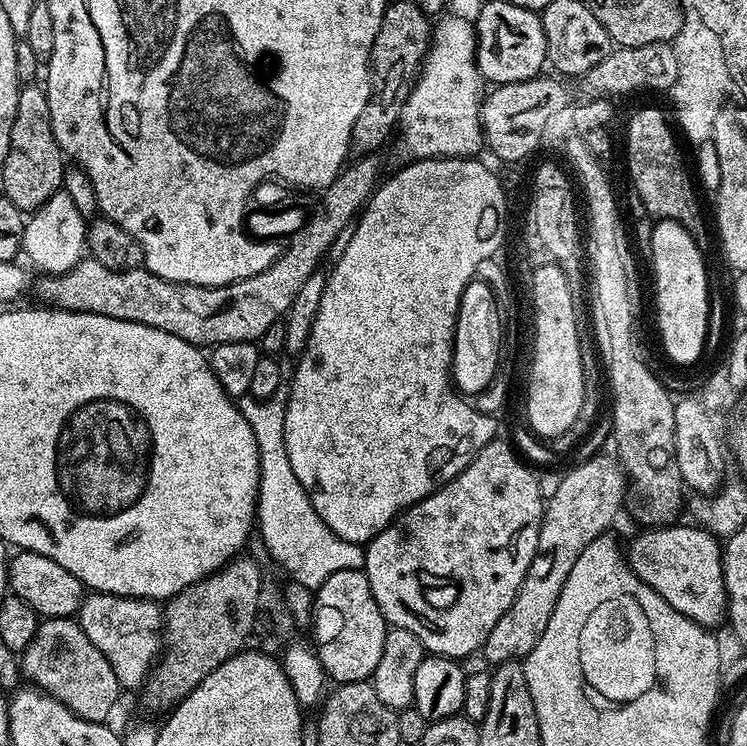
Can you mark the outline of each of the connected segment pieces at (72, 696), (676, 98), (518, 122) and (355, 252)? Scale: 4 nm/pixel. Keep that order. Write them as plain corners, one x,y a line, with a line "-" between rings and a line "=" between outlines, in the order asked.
66,616
41,619
30,646
22,653
23,670
41,692
95,724
103,724
109,719
107,716
116,708
116,699
122,695
118,678
114,670
110,670
110,662
102,658
102,650
86,638
75,619
=
688,14
685,15
683,26
672,41
672,45
678,61
678,74
674,86
670,89
672,104
677,111
675,123
678,128
680,126
692,145
709,143
713,136
714,121
724,107
724,90
729,88
731,83
721,40
714,30
710,30
701,22
699,16
=
541,74
522,82
495,85
480,105
480,131
484,134
487,151
492,151
500,162
526,159
539,146
548,123
564,107
569,107
568,88
563,83
567,84
555,75
=
476,158
414,160
405,163
406,166
401,172
394,173
388,181
385,179
377,187
359,213
351,229
352,237
350,232
343,241
344,249
341,250
332,273
327,273
322,290
322,303
318,306
318,314
310,330
308,347
297,359
301,360
296,364
296,373
293,376
291,373
284,427
290,467
294,469
298,482
302,482
302,490
306,490
314,510
318,510
318,518
322,518
322,522
326,522
326,526
330,526
330,530
334,530
338,538
346,538
346,542
367,545
369,540
374,539
401,512
414,506
437,488
449,484
490,441
497,439
498,420
474,408
456,390
452,379
452,352
462,292
466,290
470,278
477,275
483,256
496,248
496,232
500,232
500,228
496,228
496,216
500,216
500,192
503,190
500,178
495,171
492,173
486,165
479,164
478,161

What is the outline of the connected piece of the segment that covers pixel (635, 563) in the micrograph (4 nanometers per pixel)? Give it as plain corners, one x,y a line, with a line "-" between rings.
677,522
640,530
644,532
626,544
626,559
633,574
670,602
678,614
712,630
715,624
723,625
728,615
722,544
706,529
688,524

